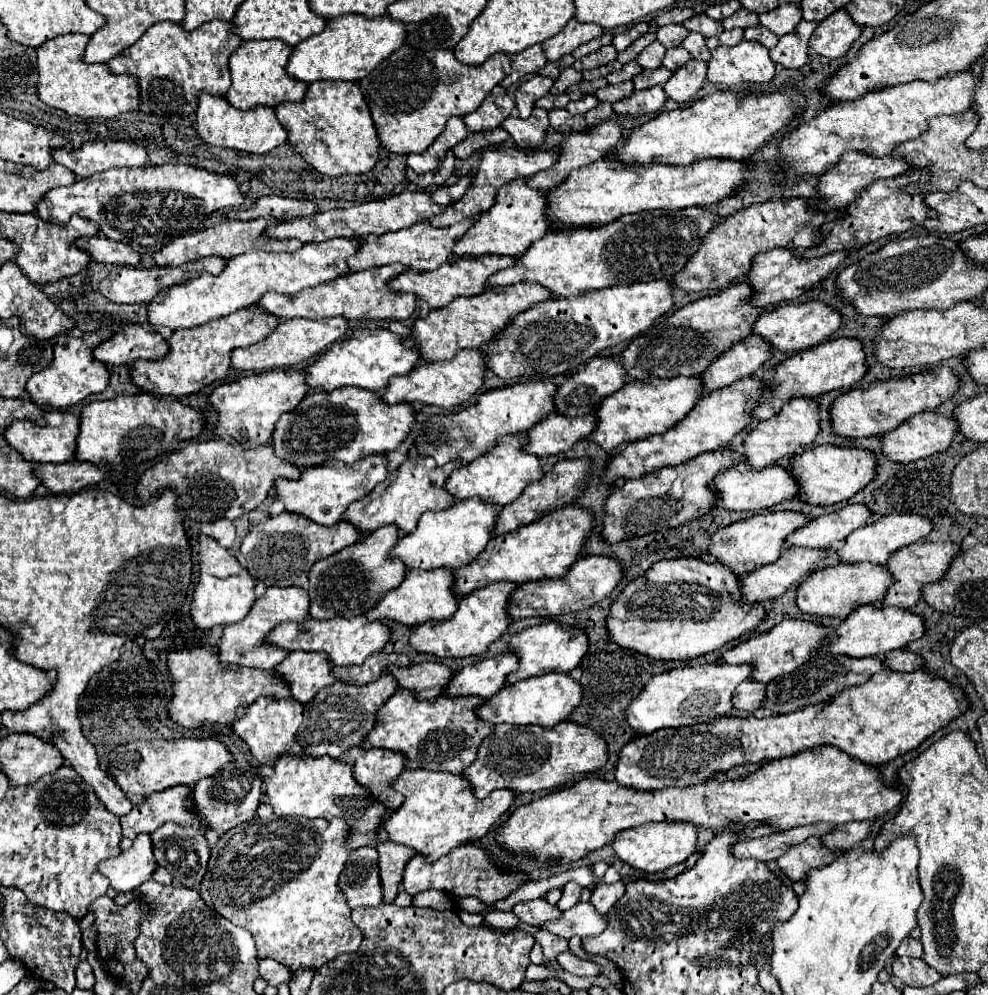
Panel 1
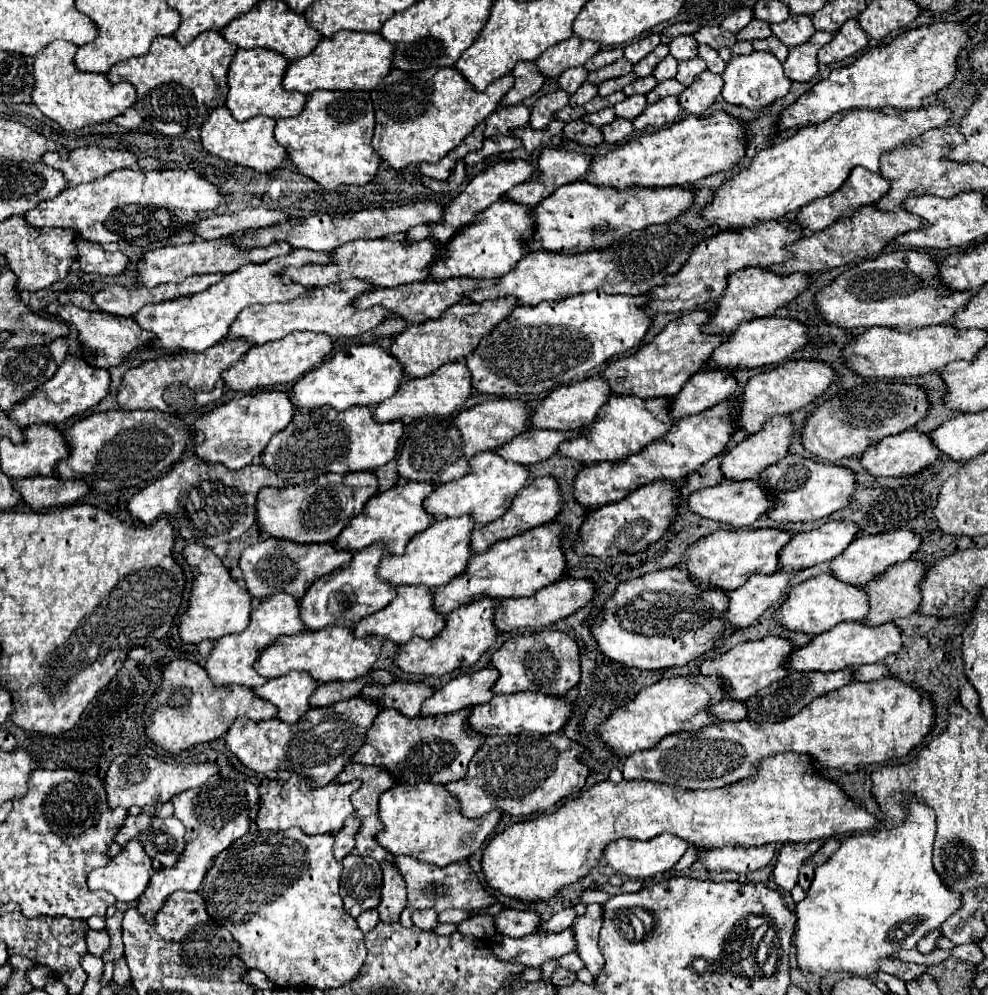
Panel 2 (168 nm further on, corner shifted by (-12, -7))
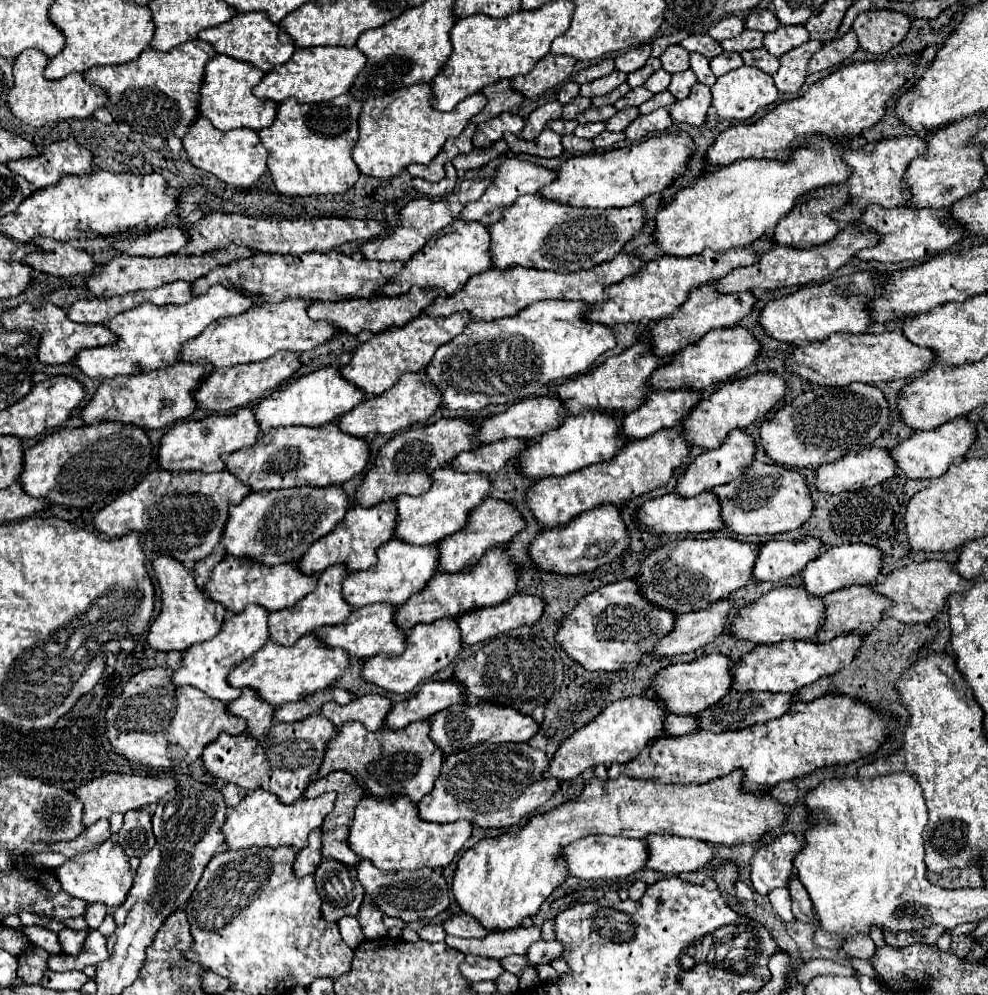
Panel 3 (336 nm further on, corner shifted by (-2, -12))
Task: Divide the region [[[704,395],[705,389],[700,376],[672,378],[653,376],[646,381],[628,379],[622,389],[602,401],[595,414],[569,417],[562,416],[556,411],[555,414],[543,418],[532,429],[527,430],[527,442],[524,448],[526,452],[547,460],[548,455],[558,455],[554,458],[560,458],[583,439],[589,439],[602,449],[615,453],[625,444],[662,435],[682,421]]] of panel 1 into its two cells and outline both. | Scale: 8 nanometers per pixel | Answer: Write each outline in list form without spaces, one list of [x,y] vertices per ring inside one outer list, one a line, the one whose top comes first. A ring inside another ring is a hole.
[[[649,377],[646,381],[628,379],[626,385],[600,404],[597,417],[598,427],[589,441],[597,443],[602,449],[615,453],[623,445],[646,437],[662,435],[676,423],[682,421],[696,403],[705,395],[702,380],[697,377]]]
[[[556,411],[527,430],[524,448],[544,460],[548,455],[558,455],[554,458],[560,458],[583,439],[589,439],[596,427],[596,414],[569,417]]]

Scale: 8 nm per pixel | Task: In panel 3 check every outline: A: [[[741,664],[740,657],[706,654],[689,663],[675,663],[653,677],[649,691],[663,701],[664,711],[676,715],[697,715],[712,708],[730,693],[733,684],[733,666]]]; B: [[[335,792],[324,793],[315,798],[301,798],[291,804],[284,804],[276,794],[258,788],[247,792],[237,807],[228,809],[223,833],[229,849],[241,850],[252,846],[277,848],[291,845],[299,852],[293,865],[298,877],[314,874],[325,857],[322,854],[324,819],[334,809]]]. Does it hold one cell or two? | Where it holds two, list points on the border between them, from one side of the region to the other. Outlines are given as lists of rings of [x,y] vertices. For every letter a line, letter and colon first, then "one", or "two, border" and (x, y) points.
A: one
B: two, border (322, 826), (320, 825), (315, 828), (307, 836), (307, 844), (299, 850)

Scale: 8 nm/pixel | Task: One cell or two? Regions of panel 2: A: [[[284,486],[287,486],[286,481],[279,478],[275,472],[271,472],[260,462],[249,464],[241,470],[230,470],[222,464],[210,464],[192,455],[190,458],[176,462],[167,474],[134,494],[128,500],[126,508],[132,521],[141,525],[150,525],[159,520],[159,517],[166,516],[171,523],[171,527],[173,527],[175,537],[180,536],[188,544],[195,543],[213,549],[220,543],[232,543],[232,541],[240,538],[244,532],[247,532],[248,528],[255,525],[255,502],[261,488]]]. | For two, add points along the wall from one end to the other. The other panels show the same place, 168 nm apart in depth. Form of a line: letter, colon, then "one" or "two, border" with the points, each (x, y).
A: one

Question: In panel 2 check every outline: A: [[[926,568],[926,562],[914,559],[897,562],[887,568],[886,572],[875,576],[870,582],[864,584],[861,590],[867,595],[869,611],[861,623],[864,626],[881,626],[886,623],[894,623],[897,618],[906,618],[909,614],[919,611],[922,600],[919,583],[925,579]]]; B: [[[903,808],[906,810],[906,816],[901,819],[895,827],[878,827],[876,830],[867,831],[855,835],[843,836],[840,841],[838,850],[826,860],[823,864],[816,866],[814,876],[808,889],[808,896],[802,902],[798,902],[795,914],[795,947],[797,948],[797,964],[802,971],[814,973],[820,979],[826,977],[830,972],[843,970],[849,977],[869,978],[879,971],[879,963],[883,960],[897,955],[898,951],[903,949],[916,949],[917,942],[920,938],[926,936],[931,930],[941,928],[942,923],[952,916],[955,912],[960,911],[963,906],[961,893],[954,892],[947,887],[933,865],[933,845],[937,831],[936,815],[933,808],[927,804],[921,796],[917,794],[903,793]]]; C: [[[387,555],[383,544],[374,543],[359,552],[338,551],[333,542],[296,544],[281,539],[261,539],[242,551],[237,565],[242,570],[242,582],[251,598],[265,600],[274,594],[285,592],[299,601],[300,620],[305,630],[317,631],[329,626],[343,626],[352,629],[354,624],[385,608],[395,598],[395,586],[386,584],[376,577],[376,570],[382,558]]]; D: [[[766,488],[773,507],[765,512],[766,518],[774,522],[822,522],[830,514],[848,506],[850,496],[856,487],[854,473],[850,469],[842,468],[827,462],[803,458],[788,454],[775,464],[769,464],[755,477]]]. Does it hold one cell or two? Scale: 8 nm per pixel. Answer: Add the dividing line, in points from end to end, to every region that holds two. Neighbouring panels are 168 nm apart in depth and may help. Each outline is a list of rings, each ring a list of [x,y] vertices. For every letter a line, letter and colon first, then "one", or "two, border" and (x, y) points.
A: one
B: one
C: two, border (353, 553), (345, 565), (319, 577), (305, 591), (299, 601)
D: one

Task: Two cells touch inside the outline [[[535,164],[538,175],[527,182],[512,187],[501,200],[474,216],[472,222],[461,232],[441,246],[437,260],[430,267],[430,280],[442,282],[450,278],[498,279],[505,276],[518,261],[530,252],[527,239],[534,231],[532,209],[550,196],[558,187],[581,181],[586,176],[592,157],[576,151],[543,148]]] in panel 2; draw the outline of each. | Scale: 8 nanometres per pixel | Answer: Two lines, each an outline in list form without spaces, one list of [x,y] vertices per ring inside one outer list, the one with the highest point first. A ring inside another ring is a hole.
[[[558,147],[543,148],[537,160],[535,167],[538,175],[512,187],[506,195],[503,195],[503,199],[530,208],[536,207],[558,187],[581,181],[590,169],[592,157]]]
[[[507,199],[497,200],[441,246],[437,260],[430,267],[429,279],[442,282],[450,278],[498,279],[505,276],[531,251],[527,239],[535,226],[532,209]]]

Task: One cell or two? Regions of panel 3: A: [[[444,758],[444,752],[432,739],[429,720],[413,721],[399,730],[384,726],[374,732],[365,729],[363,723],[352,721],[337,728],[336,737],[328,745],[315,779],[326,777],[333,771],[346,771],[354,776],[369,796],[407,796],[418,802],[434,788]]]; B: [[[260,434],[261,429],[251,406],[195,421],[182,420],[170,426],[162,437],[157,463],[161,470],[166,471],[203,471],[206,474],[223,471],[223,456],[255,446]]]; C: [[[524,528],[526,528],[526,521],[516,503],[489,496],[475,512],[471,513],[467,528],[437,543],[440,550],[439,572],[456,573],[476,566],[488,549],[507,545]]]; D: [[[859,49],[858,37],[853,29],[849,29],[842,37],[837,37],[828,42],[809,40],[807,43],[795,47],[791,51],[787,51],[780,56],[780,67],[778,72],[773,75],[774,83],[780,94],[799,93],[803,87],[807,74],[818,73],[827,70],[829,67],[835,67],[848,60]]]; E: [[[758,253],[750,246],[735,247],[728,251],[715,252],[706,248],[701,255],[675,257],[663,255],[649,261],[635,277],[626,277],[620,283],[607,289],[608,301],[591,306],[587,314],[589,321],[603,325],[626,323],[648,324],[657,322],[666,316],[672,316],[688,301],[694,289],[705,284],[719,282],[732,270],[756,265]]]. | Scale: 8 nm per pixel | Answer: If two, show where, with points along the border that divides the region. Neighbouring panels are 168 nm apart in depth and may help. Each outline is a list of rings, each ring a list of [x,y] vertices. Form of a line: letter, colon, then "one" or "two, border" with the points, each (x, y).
A: one
B: one
C: one
D: two, border (822, 43), (807, 62), (806, 70), (808, 72)
E: one

